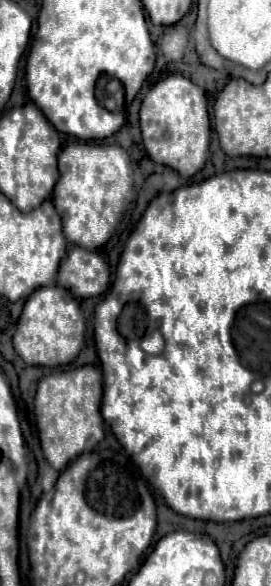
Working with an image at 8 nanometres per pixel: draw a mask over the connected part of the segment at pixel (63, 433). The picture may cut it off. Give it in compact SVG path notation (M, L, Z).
M81 366L67 370L67 374L45 376L37 386L35 414L41 436L41 448L47 462L55 470L63 470L79 454L93 450L103 440L103 418L101 418L101 386L103 374L95 366Z

